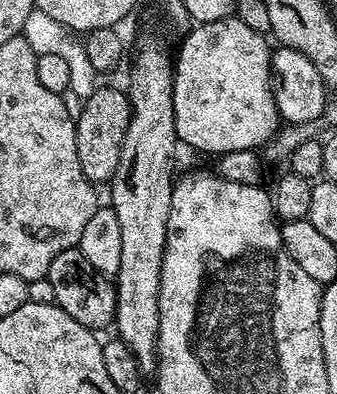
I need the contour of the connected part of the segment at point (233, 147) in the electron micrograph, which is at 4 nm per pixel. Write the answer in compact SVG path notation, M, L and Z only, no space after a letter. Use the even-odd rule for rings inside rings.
M235 16L218 22L203 22L192 28L194 30L186 36L181 51L175 54L173 107L178 139L191 149L212 156L264 147L283 122L273 99L271 46L265 43L266 35L255 32L255 28L247 28L247 24Z

